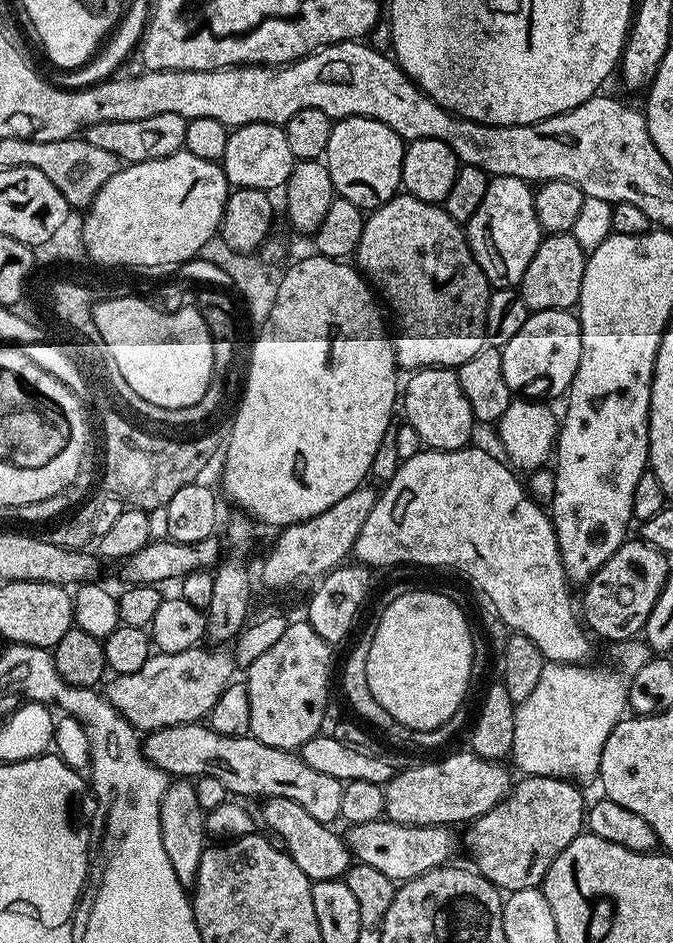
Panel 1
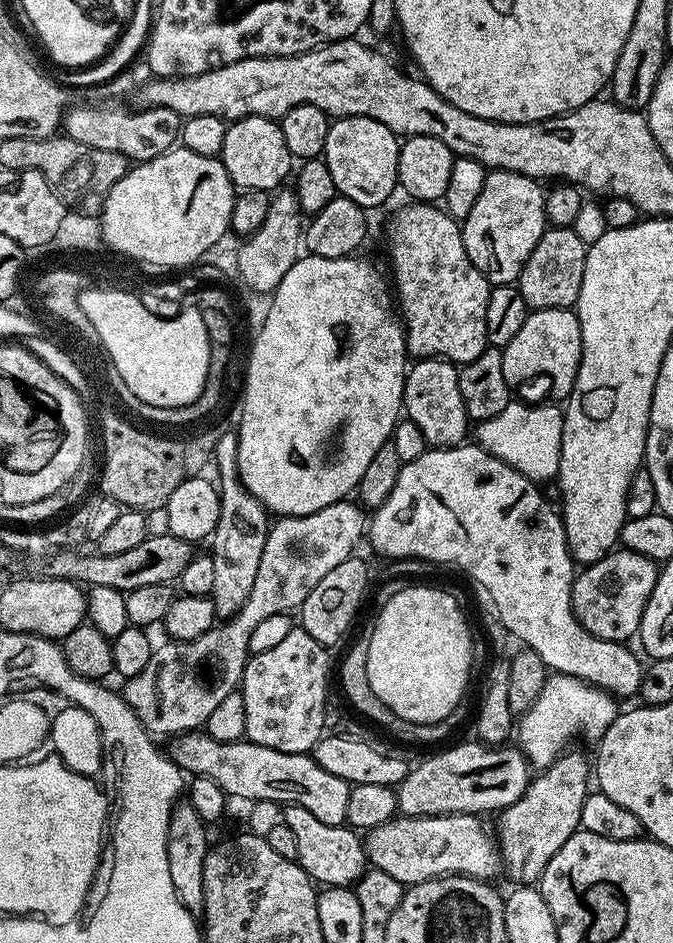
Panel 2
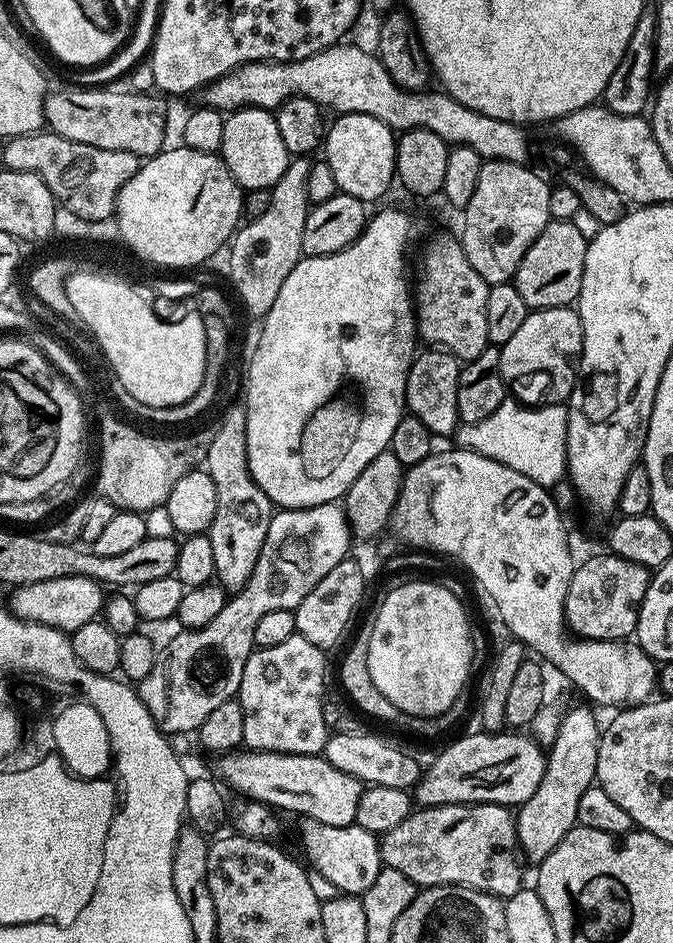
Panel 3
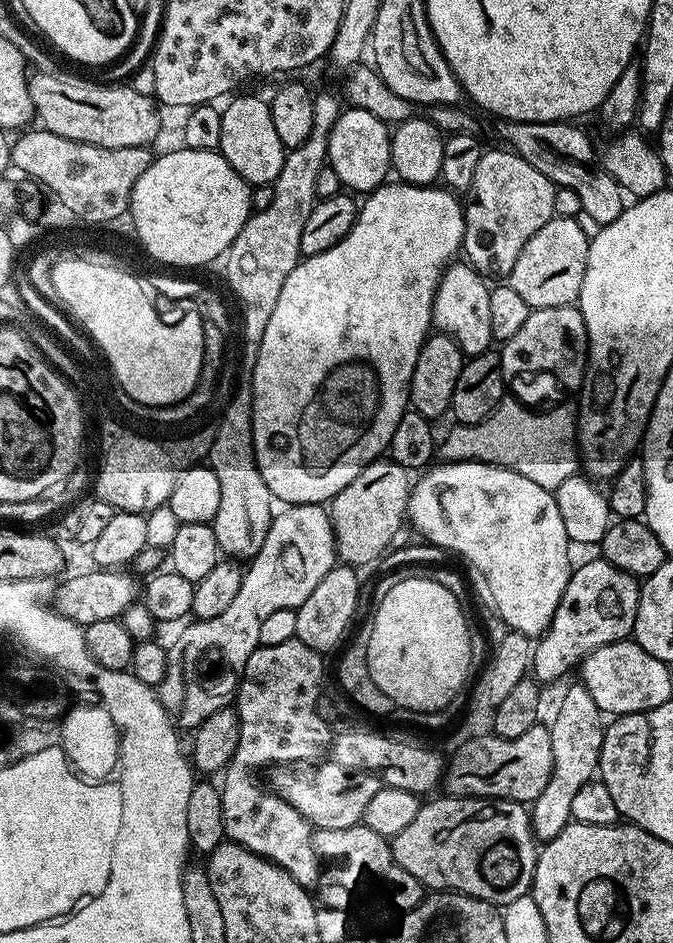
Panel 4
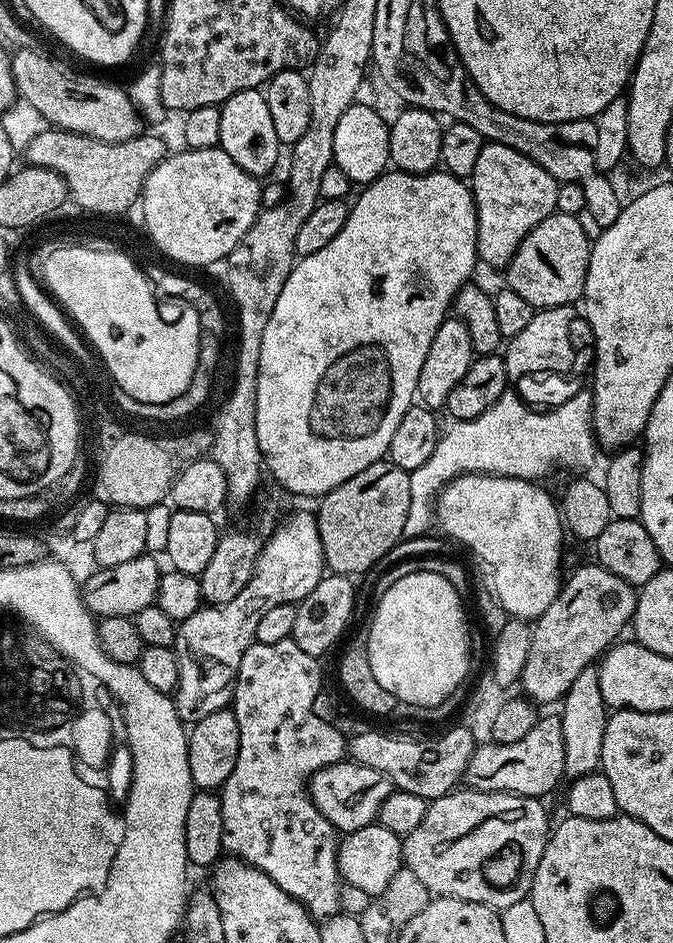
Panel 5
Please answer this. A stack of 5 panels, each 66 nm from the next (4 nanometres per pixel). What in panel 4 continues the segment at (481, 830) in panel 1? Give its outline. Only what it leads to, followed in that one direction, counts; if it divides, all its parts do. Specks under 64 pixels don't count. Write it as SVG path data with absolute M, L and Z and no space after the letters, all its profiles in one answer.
M573 682L565 690L564 697L556 708L556 717L550 723L554 746L550 782L546 782L546 790L542 790L542 794L538 794L538 798L530 804L532 832L537 841L553 840L558 834L562 834L566 825L573 823L570 805L574 803L578 790L582 790L582 786L586 786L597 775L605 727L605 717L598 702L594 702L594 697L590 695L590 690L584 684Z

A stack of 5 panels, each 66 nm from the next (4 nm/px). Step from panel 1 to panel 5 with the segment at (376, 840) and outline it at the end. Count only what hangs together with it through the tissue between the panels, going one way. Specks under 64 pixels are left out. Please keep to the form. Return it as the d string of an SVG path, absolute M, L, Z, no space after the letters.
M465 787L464 792L453 790L445 796L439 796L437 800L429 803L425 816L417 828L410 830L410 834L402 837L404 845L403 867L414 870L414 875L428 887L429 893L436 896L453 896L466 902L478 902L497 910L503 910L506 906L514 906L514 902L529 899L534 882L534 874L538 870L538 862L542 862L544 847L550 835L550 823L548 824L548 812L543 808L541 801L535 796L519 796L509 792L479 792L476 788Z

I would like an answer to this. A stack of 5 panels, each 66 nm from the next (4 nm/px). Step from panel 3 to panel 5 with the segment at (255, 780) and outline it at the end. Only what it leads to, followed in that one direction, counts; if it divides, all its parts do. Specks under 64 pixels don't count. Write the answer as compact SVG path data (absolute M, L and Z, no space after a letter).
M351 758L318 770L308 781L308 794L314 806L340 834L362 830L377 823L378 810L382 810L382 802L390 798L393 790L390 778L382 774L382 770L374 770L374 766L362 766Z

